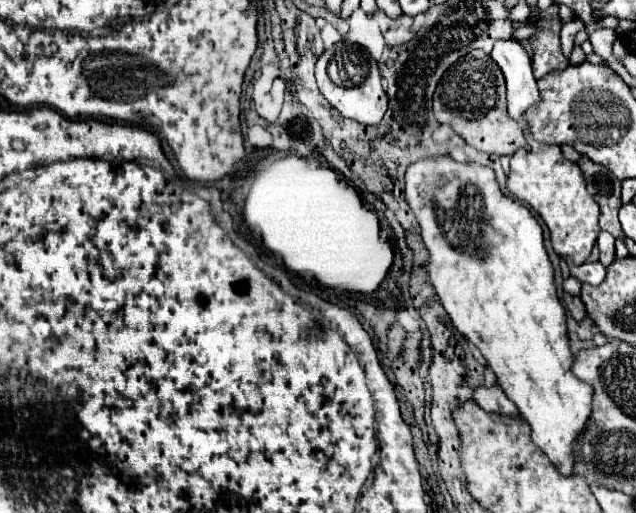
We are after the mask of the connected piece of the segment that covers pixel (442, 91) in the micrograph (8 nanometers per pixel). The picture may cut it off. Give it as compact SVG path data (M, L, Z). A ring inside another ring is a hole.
M483 50L465 54L465 58L459 58L443 74L433 96L433 114L441 124L449 124L467 144L481 152L513 156L517 148L527 148L521 126L507 114L503 74Z

